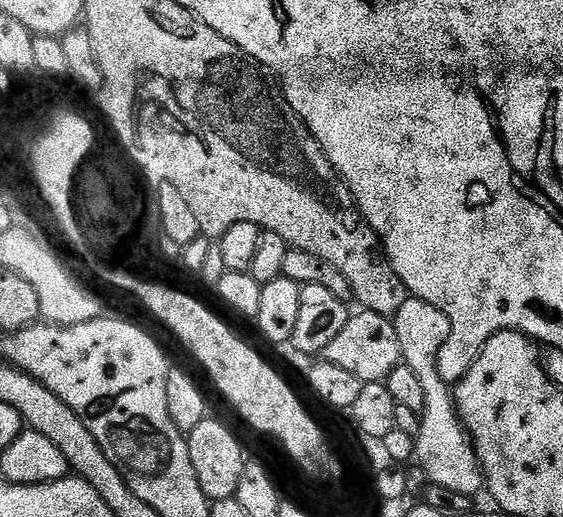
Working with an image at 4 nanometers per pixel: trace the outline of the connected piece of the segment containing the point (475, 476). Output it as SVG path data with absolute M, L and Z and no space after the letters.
M407 296L404 307L396 311L392 318L396 327L396 335L400 338L400 351L405 365L412 367L416 375L420 375L420 383L424 383L424 407L420 414L422 426L416 429L416 461L424 467L430 485L448 487L452 491L460 491L471 495L483 492L484 476L482 466L478 464L478 456L474 453L474 443L454 408L452 389L442 380L436 368L433 356L422 353L422 321L446 321L444 311L432 307L432 303L424 303L424 299Z

